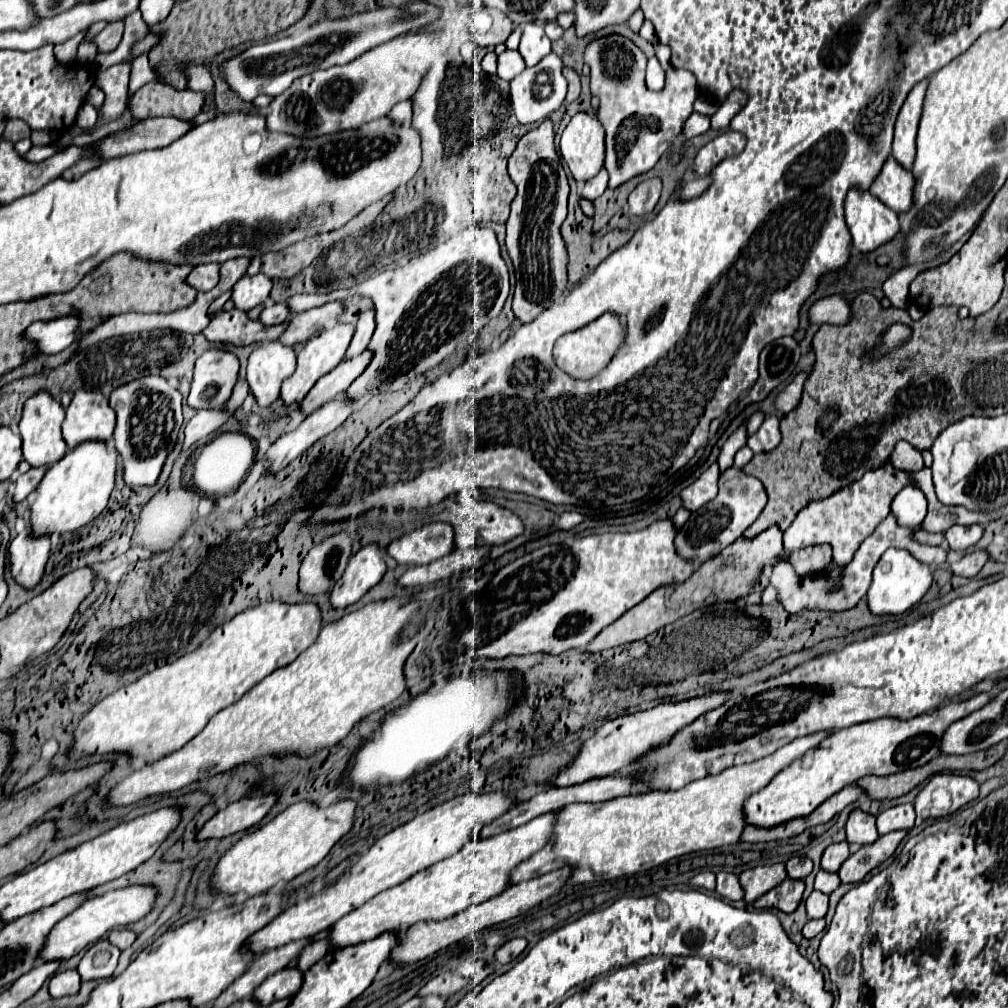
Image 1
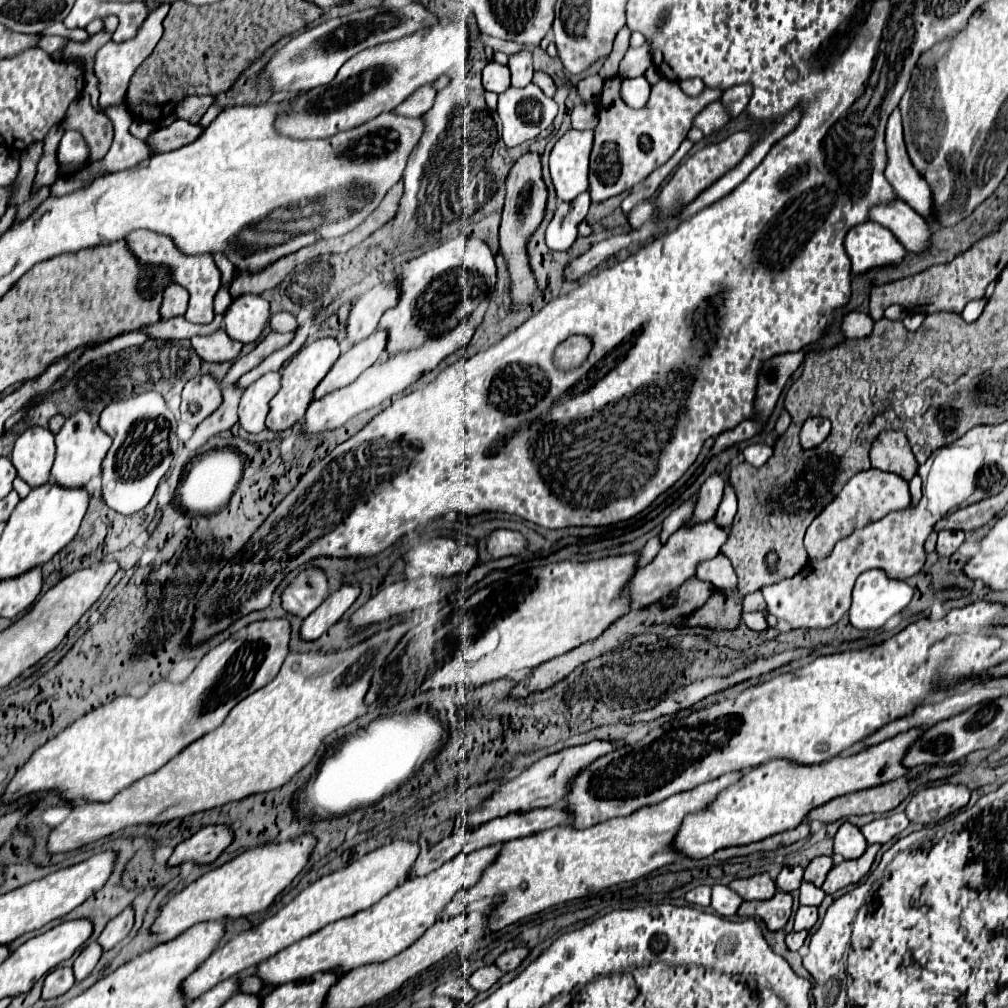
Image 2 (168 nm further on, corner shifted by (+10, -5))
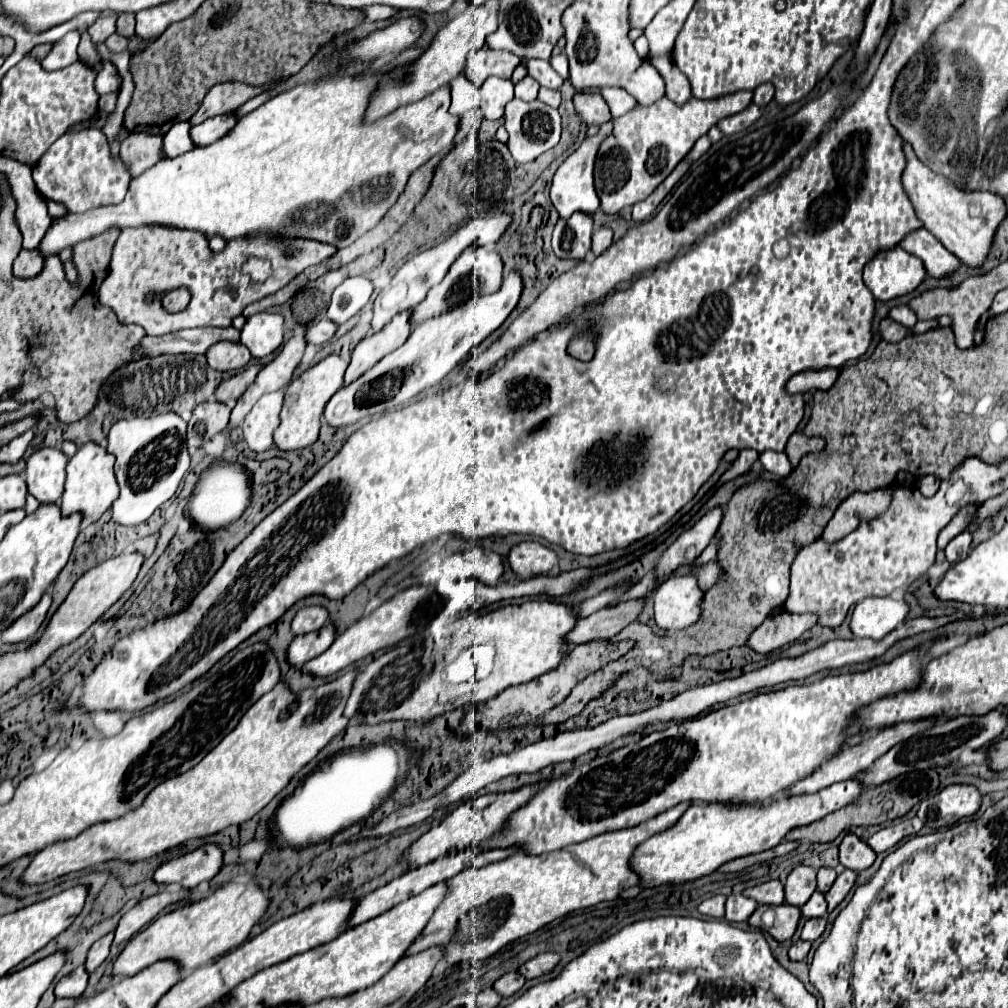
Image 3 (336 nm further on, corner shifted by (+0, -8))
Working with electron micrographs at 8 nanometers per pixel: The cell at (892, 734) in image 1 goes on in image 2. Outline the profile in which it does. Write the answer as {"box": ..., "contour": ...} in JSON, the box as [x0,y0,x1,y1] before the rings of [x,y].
{"box":[674,728,924,858],"contour":[[[914,728],[880,744],[862,746],[850,756],[834,756],[820,764],[798,764],[784,758],[764,762],[758,768],[752,768],[740,782],[718,794],[706,810],[686,816],[674,846],[690,858],[706,858],[726,846],[744,846],[792,830],[810,810],[822,806],[830,798],[906,776],[910,770],[902,760],[922,734],[924,728]]]}

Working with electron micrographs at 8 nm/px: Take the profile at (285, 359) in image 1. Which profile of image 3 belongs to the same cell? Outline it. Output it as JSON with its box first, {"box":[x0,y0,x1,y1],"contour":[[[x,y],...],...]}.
{"box":[242,389,284,453],"contour":[[[284,389],[276,393],[268,393],[258,399],[252,411],[244,417],[242,433],[248,447],[256,453],[264,453],[272,447],[272,433],[280,425],[280,409],[282,409]]]}

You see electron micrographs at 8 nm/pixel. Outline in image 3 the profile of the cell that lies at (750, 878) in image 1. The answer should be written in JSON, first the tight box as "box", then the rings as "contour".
{"box":[744,881,784,905],"contour":[[[768,881],[744,891],[746,897],[758,901],[760,905],[780,905],[784,903],[784,887],[780,881]]]}

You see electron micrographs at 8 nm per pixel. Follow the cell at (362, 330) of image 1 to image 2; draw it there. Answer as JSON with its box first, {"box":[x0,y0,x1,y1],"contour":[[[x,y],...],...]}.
{"box":[346,280,398,346],"contour":[[[384,280],[382,284],[374,286],[370,292],[366,292],[352,306],[352,310],[348,314],[348,326],[346,326],[348,346],[368,338],[376,330],[380,316],[390,306],[396,306],[396,302],[398,302],[398,286],[392,280]]]}

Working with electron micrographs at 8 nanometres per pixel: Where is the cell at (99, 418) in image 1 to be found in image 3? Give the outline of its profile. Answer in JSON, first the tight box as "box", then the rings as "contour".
{"box":[60,441,118,523],"contour":[[[90,441],[90,445],[82,445],[78,453],[68,461],[66,473],[66,491],[60,499],[62,515],[68,517],[72,513],[80,513],[84,523],[98,521],[118,497],[118,485],[114,479],[114,457],[108,455],[106,449]]]}

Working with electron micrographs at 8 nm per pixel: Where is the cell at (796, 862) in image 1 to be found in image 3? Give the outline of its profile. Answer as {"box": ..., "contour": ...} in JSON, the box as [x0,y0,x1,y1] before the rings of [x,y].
{"box":[786,867,816,907],"contour":[[[796,867],[786,881],[786,903],[802,907],[816,891],[816,871],[812,867]]]}

